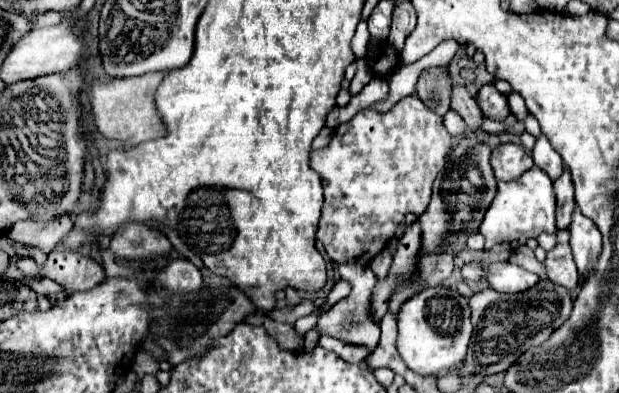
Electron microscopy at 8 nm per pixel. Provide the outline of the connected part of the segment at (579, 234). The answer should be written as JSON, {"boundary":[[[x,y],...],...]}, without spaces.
{"boundary":[[[579,210],[573,212],[569,232],[575,264],[579,268],[579,274],[585,278],[601,254],[601,232],[593,224],[593,220],[585,218]]]}

